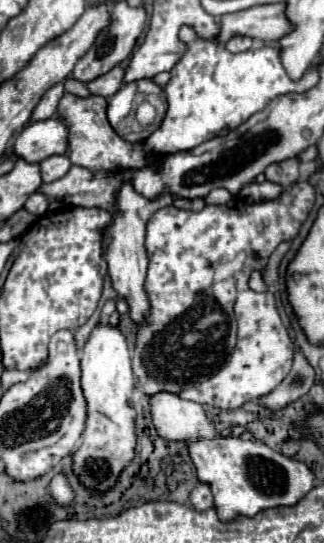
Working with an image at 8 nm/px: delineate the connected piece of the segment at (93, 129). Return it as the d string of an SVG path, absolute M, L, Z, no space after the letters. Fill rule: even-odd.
M65 93L59 101L59 109L61 109L61 119L65 119L65 123L69 125L69 153L67 157L71 159L73 165L79 167L87 167L93 173L111 173L115 175L121 169L141 169L141 167L157 167L163 159L161 153L155 151L147 151L143 147L141 141L131 143L123 137L119 137L113 127L107 121L107 99L105 97L75 97L71 93Z

